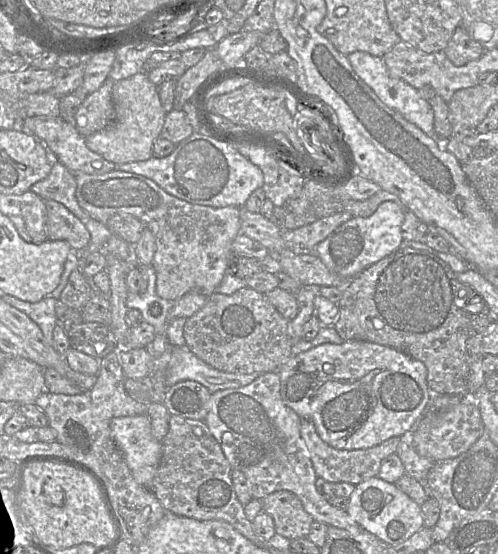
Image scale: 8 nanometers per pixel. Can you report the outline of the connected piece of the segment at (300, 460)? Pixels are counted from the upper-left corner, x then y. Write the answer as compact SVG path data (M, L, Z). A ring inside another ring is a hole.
M267 372L243 387L213 392L204 422L220 444L232 469L240 470L245 475L252 498L261 500L275 491L287 490L300 499L315 521L350 532L360 531L362 527L351 519L347 511L332 506L317 492L315 481L318 476L300 435L301 420L281 398L278 373ZM227 432L232 434L233 440L223 443L221 435L224 439Z

